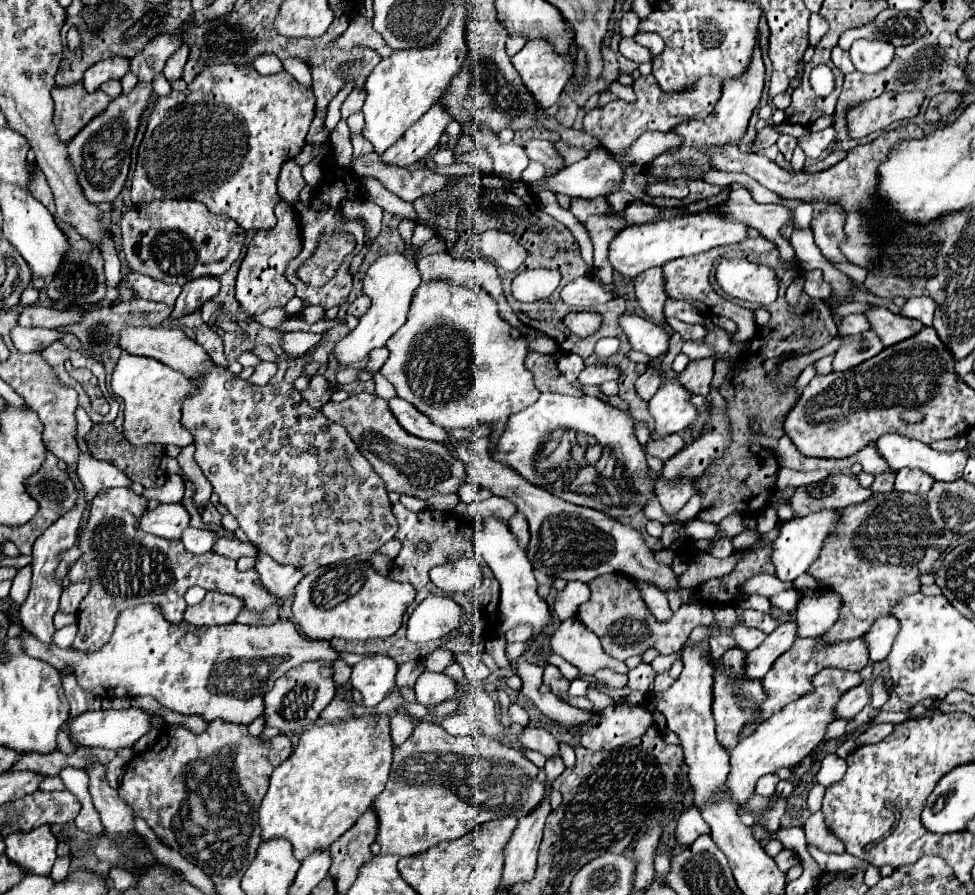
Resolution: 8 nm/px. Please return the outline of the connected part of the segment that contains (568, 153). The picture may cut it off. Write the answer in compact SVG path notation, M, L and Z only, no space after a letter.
M560 140L560 142L556 142L554 146L556 146L556 150L564 156L564 160L566 160L566 164L568 164L568 166L570 166L570 164L574 164L574 162L578 162L578 160L582 160L584 156L588 156L588 152L586 152L586 150L570 148L570 146L566 146L562 140Z

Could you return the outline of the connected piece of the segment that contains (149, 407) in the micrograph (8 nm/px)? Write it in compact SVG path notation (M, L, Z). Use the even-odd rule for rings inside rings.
M122 352L114 374L112 374L112 392L124 400L124 434L136 444L176 444L188 446L194 442L188 428L182 428L182 404L186 396L196 392L196 386L184 378L180 372L174 372L170 366L150 360L146 356L130 356L130 352Z

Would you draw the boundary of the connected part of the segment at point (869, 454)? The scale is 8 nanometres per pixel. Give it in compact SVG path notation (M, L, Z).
M866 446L860 454L852 456L850 460L852 460L852 462L860 462L862 468L864 468L864 472L874 474L874 476L884 474L884 472L892 472L892 474L894 474L894 470L890 470L890 466L886 464L886 460L880 460L878 450L876 450L874 446Z

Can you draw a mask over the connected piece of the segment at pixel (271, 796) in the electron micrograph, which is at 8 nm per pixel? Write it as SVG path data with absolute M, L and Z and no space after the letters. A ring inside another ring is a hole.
M364 714L364 716L348 716L348 720L342 720L342 722L336 722L336 724L320 724L320 726L312 726L308 728L302 736L300 736L300 742L296 746L296 750L290 754L290 758L286 762L282 762L274 774L270 776L270 788L260 804L260 810L258 810L258 824L262 828L262 840L268 840L268 838L276 838L276 836L282 836L282 838L288 838L294 846L294 858L298 860L304 860L310 852L320 852L320 850L328 850L334 840L338 840L338 836L342 836L344 832L348 832L354 822L358 820L358 816L362 816L362 812L366 812L370 808L370 802L374 800L374 796L378 796L388 780L388 772L390 772L390 764L392 764L392 740L390 740L390 716L388 714Z

